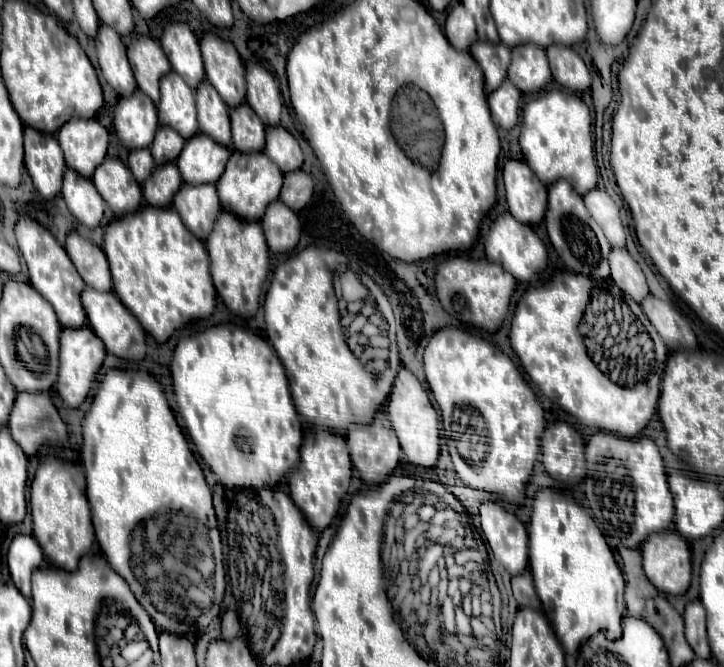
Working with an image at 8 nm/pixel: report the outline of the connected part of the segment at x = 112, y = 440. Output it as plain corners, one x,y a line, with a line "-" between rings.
111,369
105,379
101,381
101,387
97,389
91,409
85,415
83,421
83,447
81,447
81,465
85,469
87,477
87,499
91,505
91,519
95,527
95,537
99,543
101,553
105,555
105,561
117,571
127,583
131,583
133,593
139,597
139,585
131,571
131,549
129,539
133,527
121,527
121,523
141,523
143,519
155,515
159,509
179,509
189,511
201,525
205,525
213,535
217,535
217,521
215,521
215,509
213,507
212,491
205,481
203,469
199,467
197,459
193,457
183,431
179,429
169,403
159,387
159,383
143,373
143,371
119,371

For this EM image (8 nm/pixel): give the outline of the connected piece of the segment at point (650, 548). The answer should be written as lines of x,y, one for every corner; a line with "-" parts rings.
667,529
665,533
653,533
641,547
643,555
643,571
647,579
655,585
657,591
669,595
683,595
691,583
691,551
689,543
677,535
677,531

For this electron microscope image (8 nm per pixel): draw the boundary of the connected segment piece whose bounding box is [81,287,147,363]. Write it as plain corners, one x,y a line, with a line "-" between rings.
87,287
81,297
83,297
83,309
87,313
89,327
103,341
107,353
111,353
119,359
125,359
125,361
135,361
135,363
143,361
145,359
145,347
147,347
145,331
139,325
139,321
125,309
125,305
119,301
119,297
113,291
101,293
101,291
95,291
91,287

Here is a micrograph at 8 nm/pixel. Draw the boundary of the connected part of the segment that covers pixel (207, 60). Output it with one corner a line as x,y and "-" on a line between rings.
205,35
201,39
201,53
205,65
205,77
213,83
215,91
225,99
225,105
237,107
245,101
245,67
229,41
215,35

